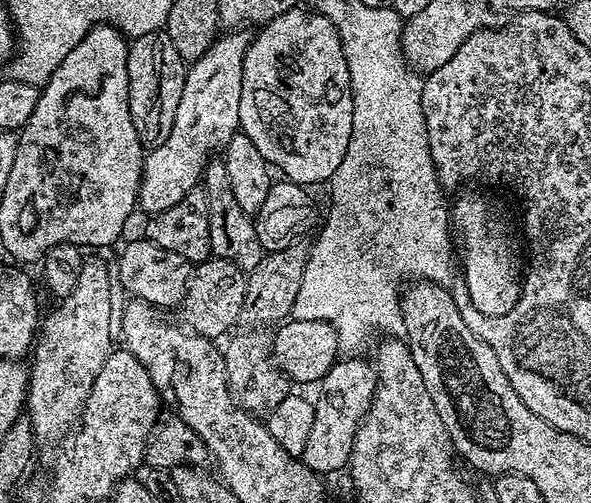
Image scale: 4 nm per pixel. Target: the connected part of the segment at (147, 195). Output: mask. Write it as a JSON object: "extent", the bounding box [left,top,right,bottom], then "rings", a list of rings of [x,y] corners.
{"extent":[137,31,252,215],"rings":[[[226,31],[221,34],[215,41],[210,44],[208,51],[204,51],[204,55],[200,55],[200,59],[196,59],[186,71],[184,79],[184,91],[180,95],[180,107],[176,107],[176,120],[172,123],[172,135],[168,135],[168,139],[164,139],[164,143],[160,143],[160,147],[149,150],[145,154],[142,162],[142,182],[140,183],[140,191],[138,192],[137,208],[146,212],[146,215],[153,215],[160,211],[168,211],[168,207],[176,207],[176,203],[180,203],[180,199],[184,199],[184,195],[188,195],[194,189],[199,188],[200,182],[203,180],[206,169],[210,166],[210,162],[215,160],[225,150],[226,144],[230,142],[240,131],[238,120],[240,119],[240,87],[244,83],[244,57],[246,49],[249,48],[252,37],[246,31]]]}

